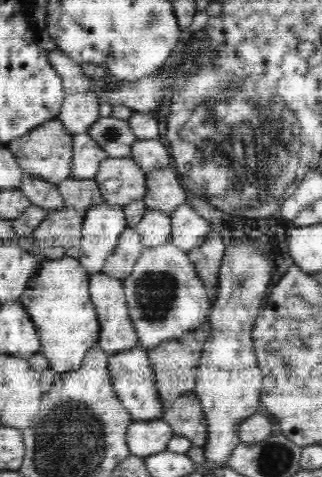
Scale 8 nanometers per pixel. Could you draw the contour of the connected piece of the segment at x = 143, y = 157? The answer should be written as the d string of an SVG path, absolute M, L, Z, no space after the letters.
M159 138L136 140L131 149L131 159L145 171L166 169L170 165L170 153Z

